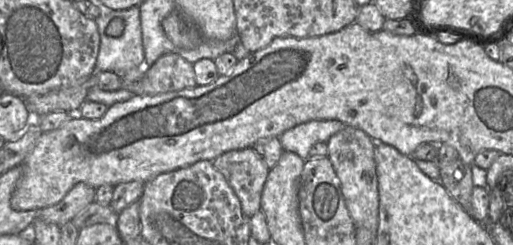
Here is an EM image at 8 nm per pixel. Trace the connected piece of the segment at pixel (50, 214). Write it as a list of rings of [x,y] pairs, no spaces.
[[[77,183],[57,204],[37,210],[37,219],[58,226],[71,221],[95,201],[96,189]]]

